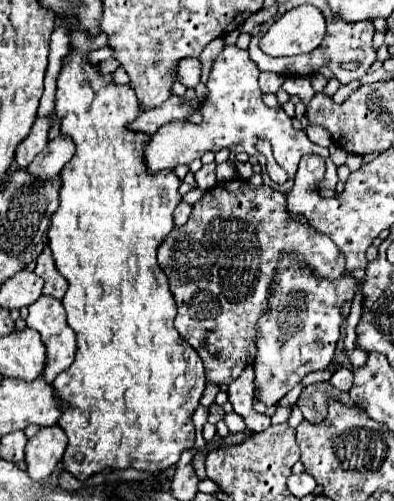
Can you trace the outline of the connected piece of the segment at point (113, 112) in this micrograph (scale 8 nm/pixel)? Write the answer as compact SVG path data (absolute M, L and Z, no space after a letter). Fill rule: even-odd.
M70 48L70 54L64 60L64 68L58 76L58 92L56 92L56 116L62 120L60 132L70 136L72 142L76 144L76 154L74 158L62 168L60 178L62 178L62 190L60 190L60 208L56 210L56 214L52 216L52 226L48 230L48 246L52 250L54 262L58 272L68 280L68 292L62 298L62 306L66 310L68 316L68 326L76 332L78 338L78 352L76 352L76 360L74 364L62 372L54 382L52 388L58 396L58 400L62 400L62 418L58 420L60 428L66 432L68 436L68 448L64 452L62 464L64 468L74 474L78 480L88 480L90 476L102 472L104 468L114 468L114 470L122 470L122 468L136 468L140 472L162 472L166 468L170 468L172 464L176 464L180 460L180 454L184 450L194 448L196 442L196 430L192 424L192 414L200 402L200 396L204 392L204 384L206 384L206 376L204 376L204 366L202 360L198 358L198 354L176 334L174 328L174 316L176 316L176 302L168 290L168 278L162 272L162 268L156 264L156 250L158 244L164 240L166 234L170 234L170 230L174 228L172 222L172 212L178 206L178 202L182 200L182 196L178 194L178 186L180 180L176 178L174 170L162 170L160 174L150 174L146 170L144 164L144 156L142 150L146 146L146 140L150 138L148 134L138 134L128 130L126 124L130 124L142 110L138 108L138 100L136 94L130 86L114 86L112 84L112 76L100 76L98 74L98 66L90 64L86 60L86 56L80 56L76 50Z

